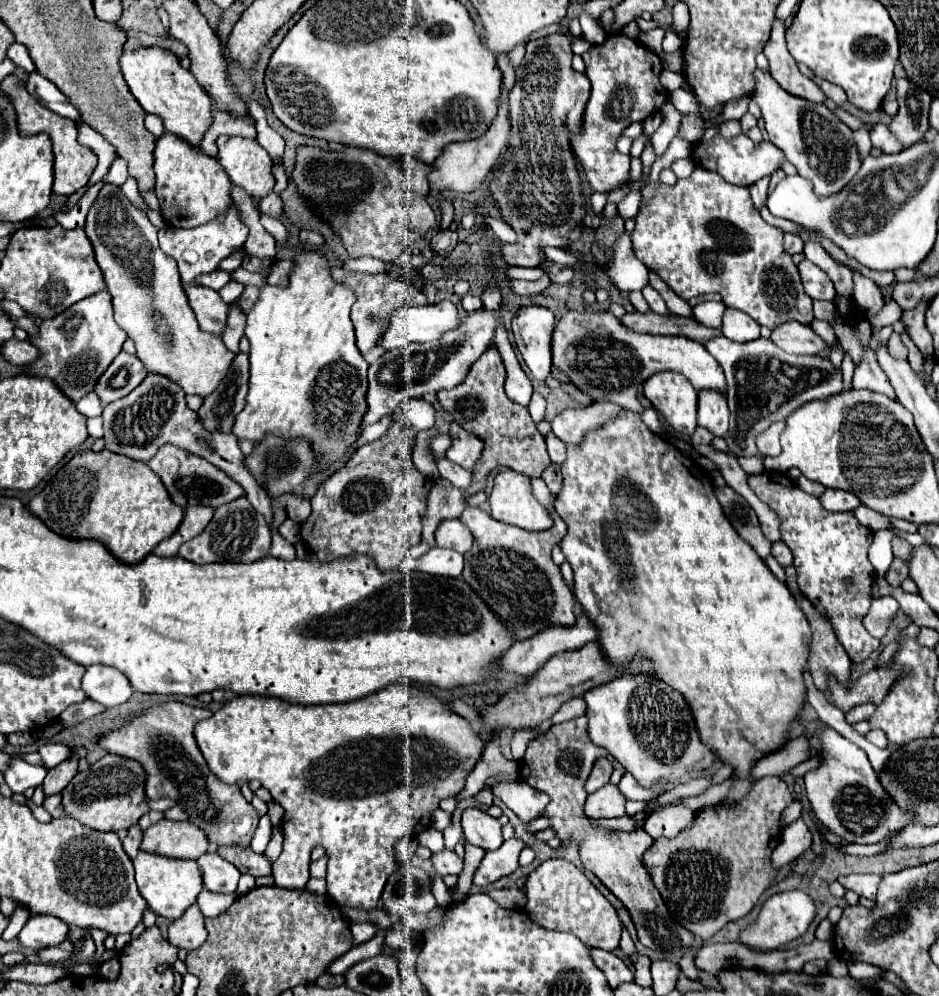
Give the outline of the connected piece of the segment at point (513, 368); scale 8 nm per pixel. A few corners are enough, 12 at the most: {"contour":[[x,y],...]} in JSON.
{"contour":[[497,318],[495,346],[507,368],[507,396],[527,406],[531,380],[521,370],[507,340],[505,324]]}

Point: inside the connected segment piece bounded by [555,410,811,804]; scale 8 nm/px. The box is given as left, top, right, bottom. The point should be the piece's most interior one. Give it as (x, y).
(658, 570)

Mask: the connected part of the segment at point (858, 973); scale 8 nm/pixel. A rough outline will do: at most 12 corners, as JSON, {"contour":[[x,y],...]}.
{"contour":[[849,962],[849,974],[855,980],[879,980],[881,968]]}

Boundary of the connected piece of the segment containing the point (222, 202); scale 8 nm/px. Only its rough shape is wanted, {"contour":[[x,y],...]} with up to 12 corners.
{"contour":[[163,134],[155,192],[169,226],[227,214],[231,180],[215,158]]}

